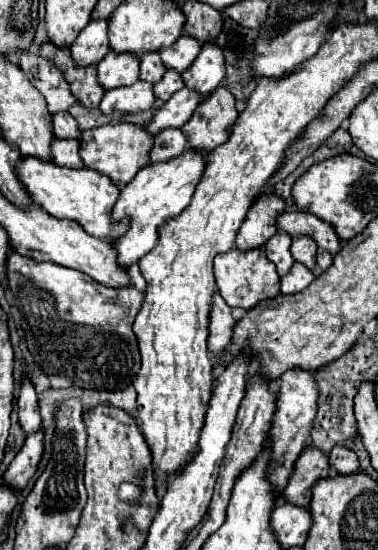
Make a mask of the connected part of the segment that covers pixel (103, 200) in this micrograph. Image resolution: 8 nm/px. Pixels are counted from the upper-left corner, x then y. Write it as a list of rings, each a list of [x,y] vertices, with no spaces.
[[[28,156],[20,158],[16,164],[16,176],[28,196],[50,216],[54,218],[70,218],[78,222],[88,234],[102,238],[102,240],[116,240],[116,236],[122,236],[128,228],[128,220],[122,220],[120,224],[114,224],[110,212],[114,206],[114,200],[118,198],[120,190],[112,180],[96,170],[74,170],[74,168],[62,168],[54,162],[42,162],[40,158]]]

